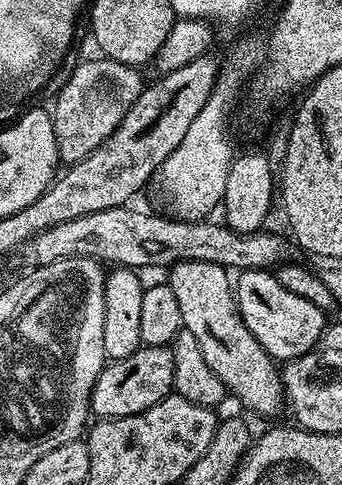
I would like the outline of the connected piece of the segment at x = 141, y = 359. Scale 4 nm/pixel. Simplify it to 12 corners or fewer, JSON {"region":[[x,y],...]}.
{"region":[[171,345],[103,366],[99,419],[144,413],[172,396]]}

